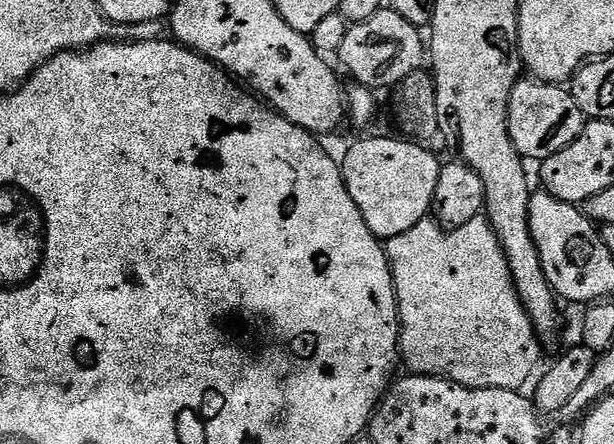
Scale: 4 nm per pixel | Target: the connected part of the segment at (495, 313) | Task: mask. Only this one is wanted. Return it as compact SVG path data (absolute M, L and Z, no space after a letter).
M425 218L418 226L410 226L406 234L387 241L386 251L400 318L398 352L409 373L442 376L467 388L502 390L523 389L523 384L537 375L542 340L516 293L508 259L487 219L477 218L466 222L466 226L447 229L440 227L435 219Z

